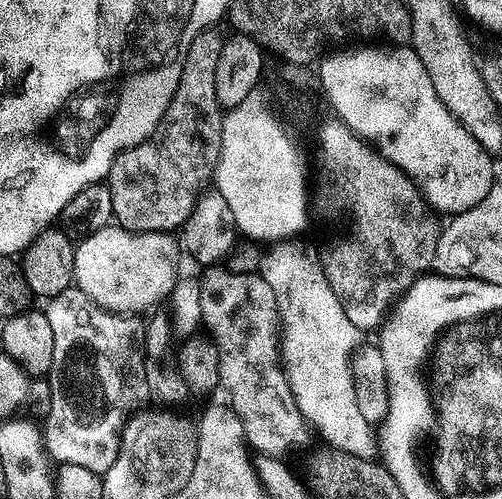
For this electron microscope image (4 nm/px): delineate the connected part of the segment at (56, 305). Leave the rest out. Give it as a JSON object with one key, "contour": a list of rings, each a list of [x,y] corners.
{"contour":[[[76,286],[65,288],[60,294],[49,297],[50,304],[44,308],[48,323],[52,328],[52,366],[50,367],[50,375],[48,383],[50,386],[50,405],[48,406],[48,414],[44,418],[44,447],[47,457],[51,461],[58,464],[71,464],[72,466],[84,466],[84,470],[92,470],[93,472],[104,474],[112,466],[112,462],[116,462],[118,457],[118,447],[122,441],[122,428],[125,427],[127,420],[143,407],[142,403],[150,400],[150,391],[148,390],[148,378],[144,374],[144,362],[146,361],[146,347],[144,346],[144,338],[146,337],[147,325],[141,324],[139,317],[134,314],[119,314],[109,312],[106,308],[101,308],[96,302],[92,302],[92,298],[88,298],[88,294],[84,294]]]}

